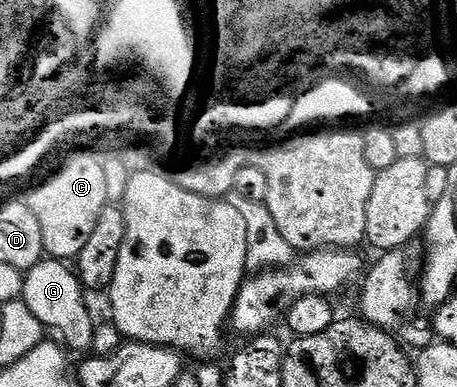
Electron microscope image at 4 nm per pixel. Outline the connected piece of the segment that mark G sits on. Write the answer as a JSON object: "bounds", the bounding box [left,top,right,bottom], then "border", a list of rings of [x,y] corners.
{"bounds":[22,259,96,353],"border":[[[43,259],[27,270],[22,303],[38,321],[50,329],[58,329],[61,335],[70,339],[67,348],[73,353],[91,352],[96,321],[92,319],[86,305],[85,288],[79,276],[65,263],[57,259]]]}

